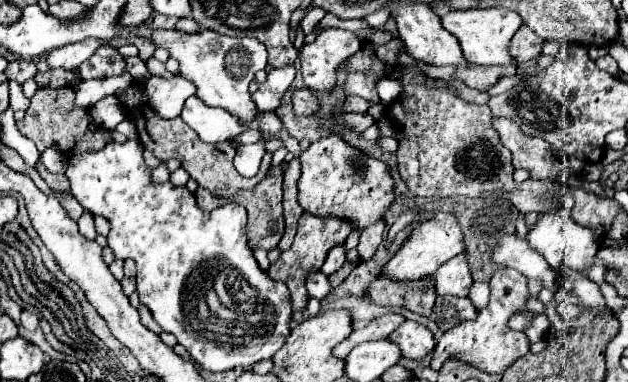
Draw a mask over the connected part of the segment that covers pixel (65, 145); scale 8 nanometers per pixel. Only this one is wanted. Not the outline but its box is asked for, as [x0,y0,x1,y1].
[17,86,113,158]

